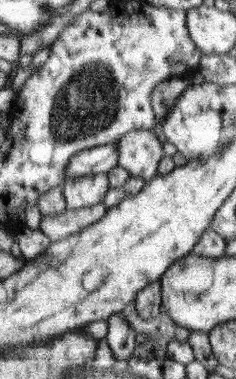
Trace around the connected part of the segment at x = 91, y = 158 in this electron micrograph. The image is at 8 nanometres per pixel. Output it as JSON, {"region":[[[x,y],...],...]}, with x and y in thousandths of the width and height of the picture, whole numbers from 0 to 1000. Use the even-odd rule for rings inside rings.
{"region":[[[487,377],[352,396],[309,412],[280,441],[280,467],[343,467],[386,459],[458,459],[504,438],[500,383]]]}

